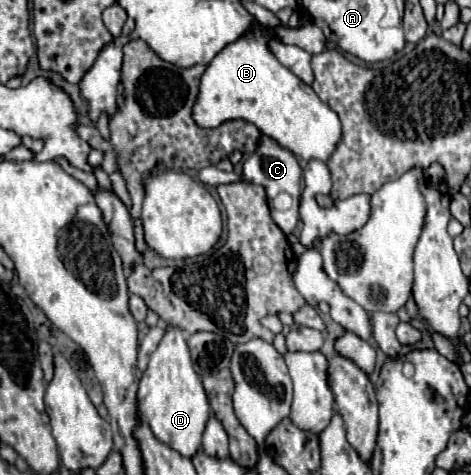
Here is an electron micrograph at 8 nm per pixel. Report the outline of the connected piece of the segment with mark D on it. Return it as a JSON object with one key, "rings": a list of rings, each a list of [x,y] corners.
{"rings":[[[168,327],[158,349],[150,355],[148,367],[140,379],[138,411],[158,441],[180,451],[184,457],[192,457],[198,451],[210,417],[210,405],[202,381],[194,373],[184,333],[178,327]]]}

